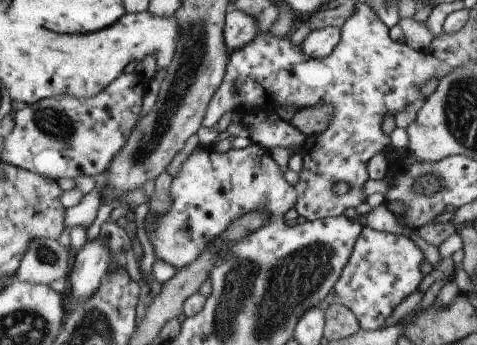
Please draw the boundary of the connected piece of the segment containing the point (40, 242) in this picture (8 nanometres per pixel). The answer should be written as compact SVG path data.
M35 238L18 270L18 280L53 284L55 280L69 280L75 260L69 249L53 238Z

